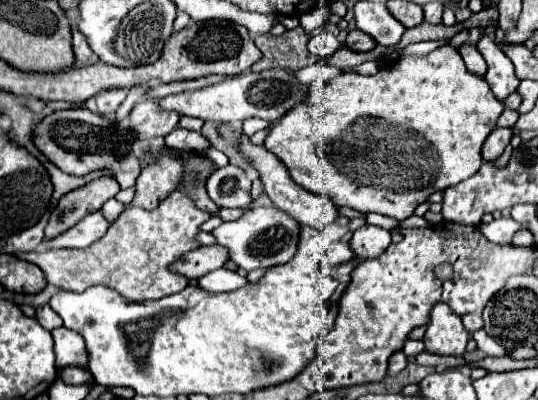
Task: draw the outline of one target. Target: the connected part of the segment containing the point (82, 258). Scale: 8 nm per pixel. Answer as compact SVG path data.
M173 190L155 210L141 210L133 204L125 206L107 234L89 248L53 248L47 252L25 252L19 258L39 266L47 282L61 290L85 292L89 286L103 284L131 302L159 300L161 296L181 292L189 284L189 278L171 272L169 266L201 246L197 242L199 226L209 218L211 214L199 210L185 190Z

